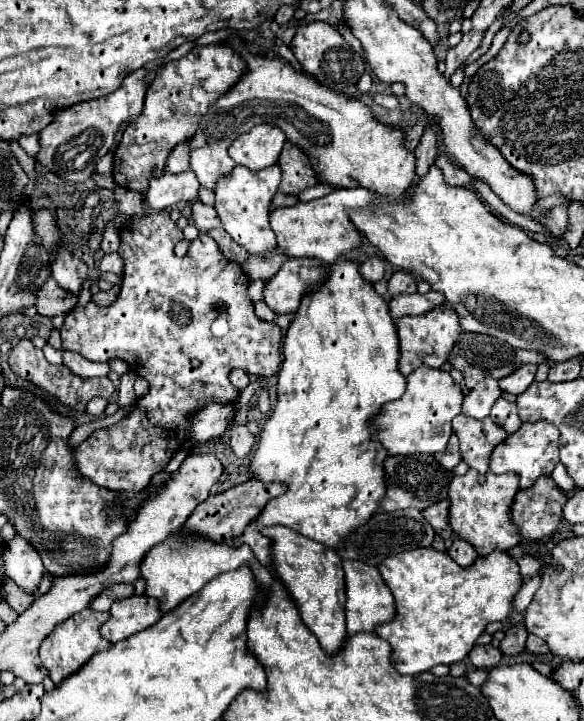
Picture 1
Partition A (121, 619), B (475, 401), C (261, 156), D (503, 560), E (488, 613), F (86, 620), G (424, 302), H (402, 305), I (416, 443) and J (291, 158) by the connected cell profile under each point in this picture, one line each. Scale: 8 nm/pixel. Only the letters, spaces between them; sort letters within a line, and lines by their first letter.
A
B
C
D E
F
G H
I
J

